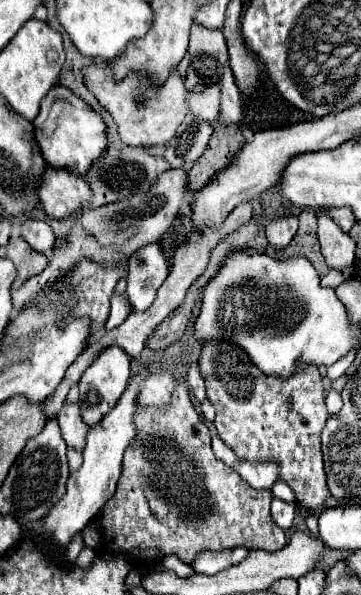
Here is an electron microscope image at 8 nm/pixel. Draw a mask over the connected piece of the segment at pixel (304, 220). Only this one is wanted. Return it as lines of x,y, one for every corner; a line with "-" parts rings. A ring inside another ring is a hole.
312,210
302,212
300,228
298,228
298,234
292,238
292,242
280,252
268,248
268,254
276,256
276,258
304,256
314,264
314,268
320,276
324,276
328,272
328,266
324,266
324,258
320,254
320,244
318,244
318,236
316,236
316,214

